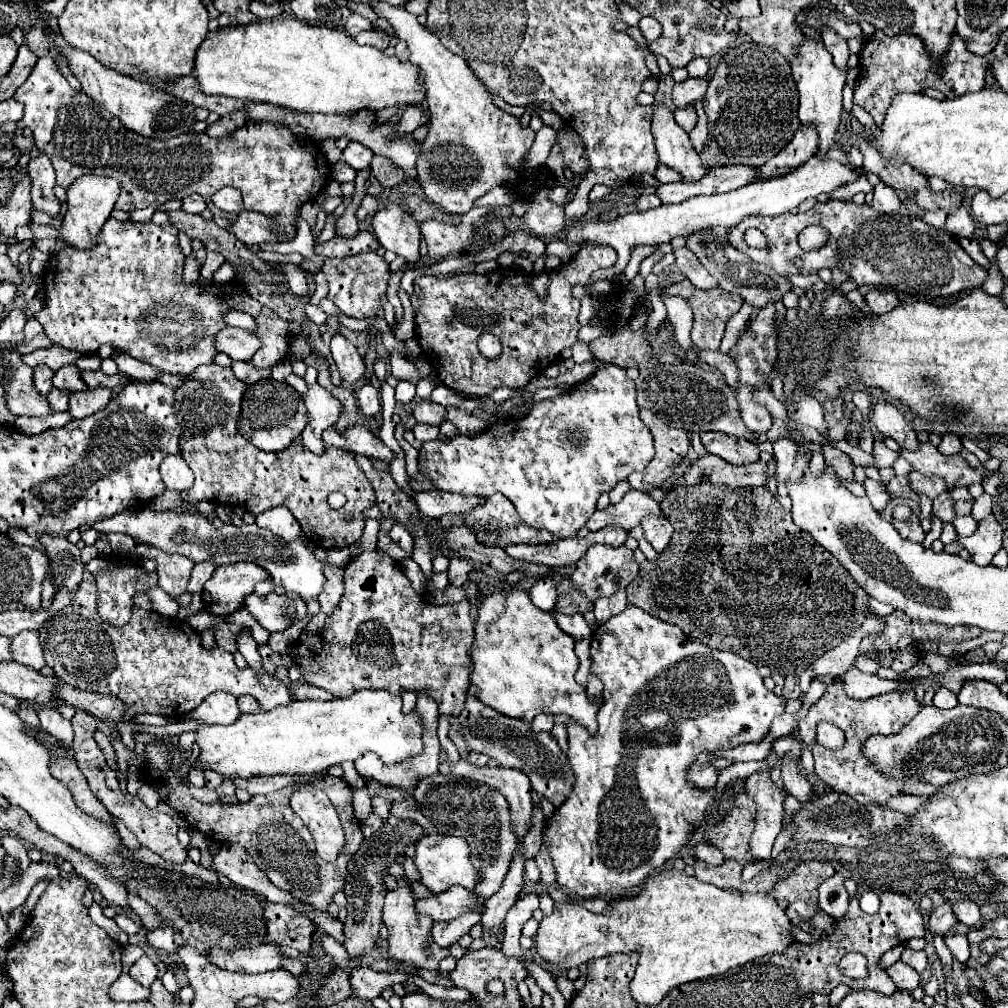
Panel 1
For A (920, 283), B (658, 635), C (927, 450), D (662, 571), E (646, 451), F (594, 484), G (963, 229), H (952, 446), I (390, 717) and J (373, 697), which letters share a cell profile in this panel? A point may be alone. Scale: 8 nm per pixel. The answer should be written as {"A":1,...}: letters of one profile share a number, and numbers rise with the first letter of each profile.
{"A":1,"B":2,"C":3,"D":4,"E":5,"F":5,"G":6,"H":7,"I":8,"J":8}

